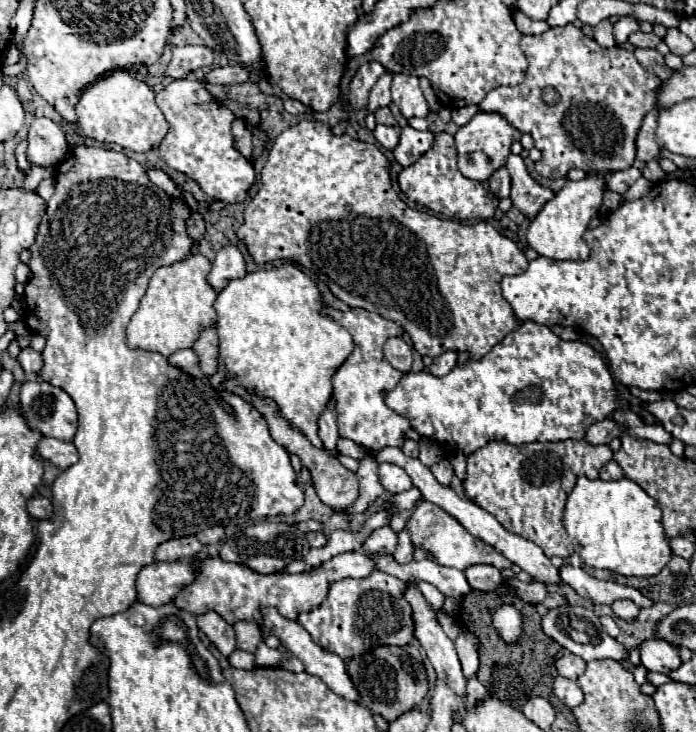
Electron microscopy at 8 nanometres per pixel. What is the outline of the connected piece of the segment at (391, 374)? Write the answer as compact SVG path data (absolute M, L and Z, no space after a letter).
M323 306L319 312L341 324L355 342L353 352L331 378L333 398L335 402L339 402L339 436L349 438L363 448L369 448L369 452L375 452L383 446L401 446L405 440L403 434L411 426L403 416L387 408L387 404L383 402L383 390L393 390L403 374L383 358L383 344L387 338L402 336L403 328L363 308L349 308L347 312L341 312L331 306Z

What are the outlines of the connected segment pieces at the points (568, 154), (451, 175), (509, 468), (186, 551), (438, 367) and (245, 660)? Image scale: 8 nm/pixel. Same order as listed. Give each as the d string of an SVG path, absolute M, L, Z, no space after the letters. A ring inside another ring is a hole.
M573 24L549 28L547 32L537 36L523 36L521 50L529 62L525 80L517 86L501 86L491 90L491 94L485 96L479 108L483 112L503 114L517 130L529 132L533 136L535 148L541 150L541 160L535 164L535 170L543 178L565 178L571 168L601 174L613 174L631 168L635 162L637 130L641 126L643 116L655 108L661 80L655 74L647 72L637 62L633 52L621 46L603 50L593 38L585 36ZM545 86L553 86L561 94L561 100L555 106L547 106L541 100L541 90Z
M447 132L435 134L431 150L427 150L415 164L407 166L399 174L399 186L407 194L407 198L419 206L425 206L437 214L443 214L447 218L459 218L459 220L487 220L495 214L495 206L489 198L489 192L485 186L477 180L465 178L457 168L457 152L453 146L439 146L439 144L453 144L453 136Z
M585 440L533 442L525 446L489 442L467 458L467 480L463 488L467 498L493 514L505 530L535 542L547 558L567 558L573 554L571 538L561 524L567 496L579 476L597 478L601 466L611 456L609 446L591 446Z
M185 536L185 538L173 538L163 542L157 552L155 560L159 562L175 562L175 560L187 560L199 552L203 552L203 544L195 536Z
M447 350L447 352L443 352L441 356L437 356L433 360L433 364L429 366L429 372L435 374L435 376L445 376L455 368L455 364L457 364L457 352L455 350Z
M235 650L231 656L229 656L229 664L235 666L235 668L243 668L243 670L251 670L255 666L255 656L251 652L245 652L245 650Z

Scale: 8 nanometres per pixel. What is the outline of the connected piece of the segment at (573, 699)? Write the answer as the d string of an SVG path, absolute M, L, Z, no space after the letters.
M557 676L553 682L553 694L567 706L567 708L575 708L583 702L583 692L579 690L577 682Z

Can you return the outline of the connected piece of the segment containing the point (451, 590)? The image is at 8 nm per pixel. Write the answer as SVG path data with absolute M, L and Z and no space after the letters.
M371 554L371 558L375 558L375 562L379 562L381 572L397 576L405 582L409 582L411 578L425 580L425 582L437 586L445 596L463 598L471 592L471 586L467 582L465 574L457 568L447 568L447 566L441 566L427 558L419 560L419 562L413 560L409 564L397 564L395 558L389 554Z

